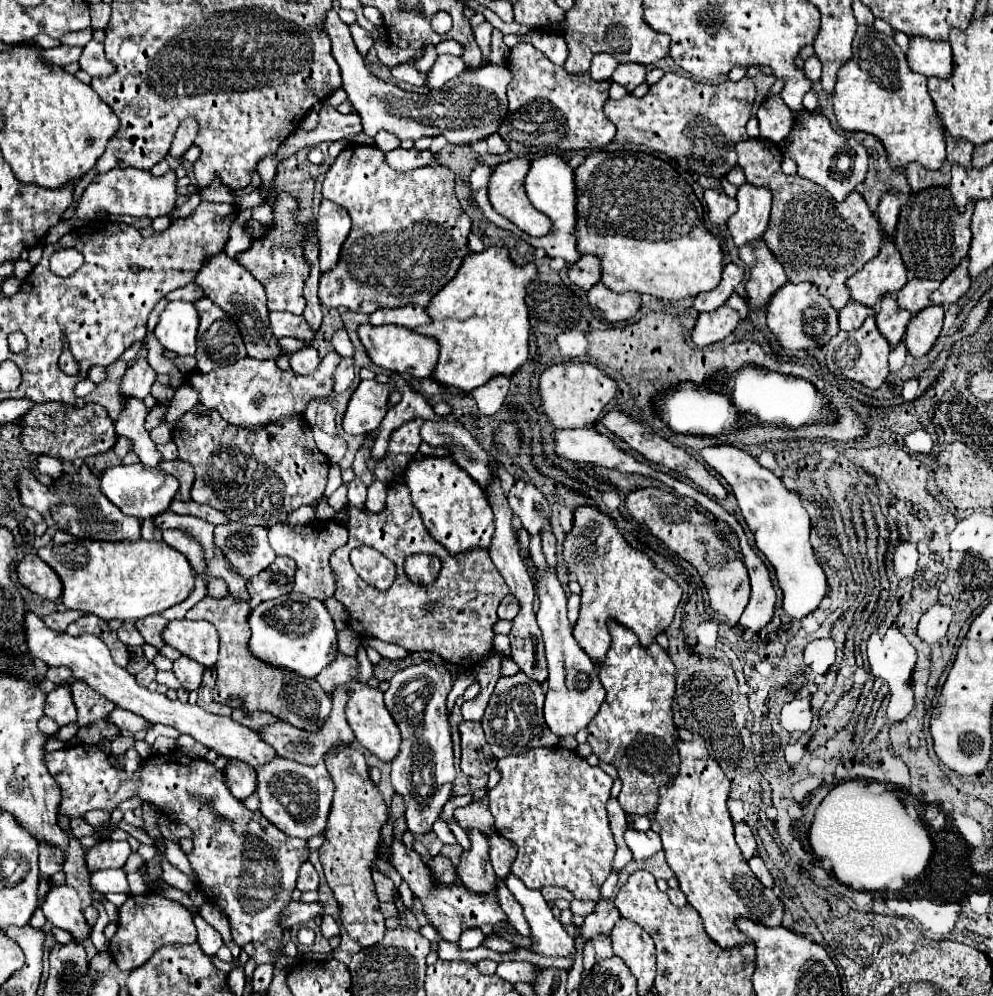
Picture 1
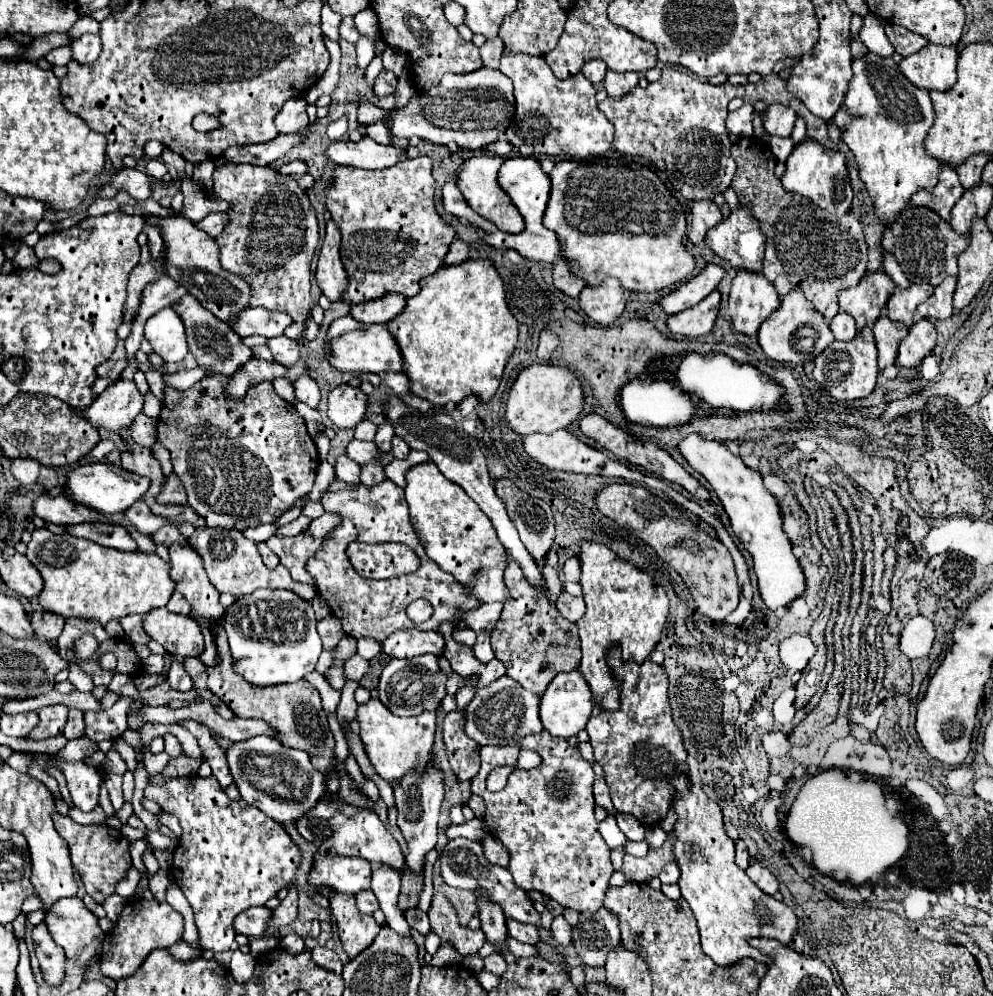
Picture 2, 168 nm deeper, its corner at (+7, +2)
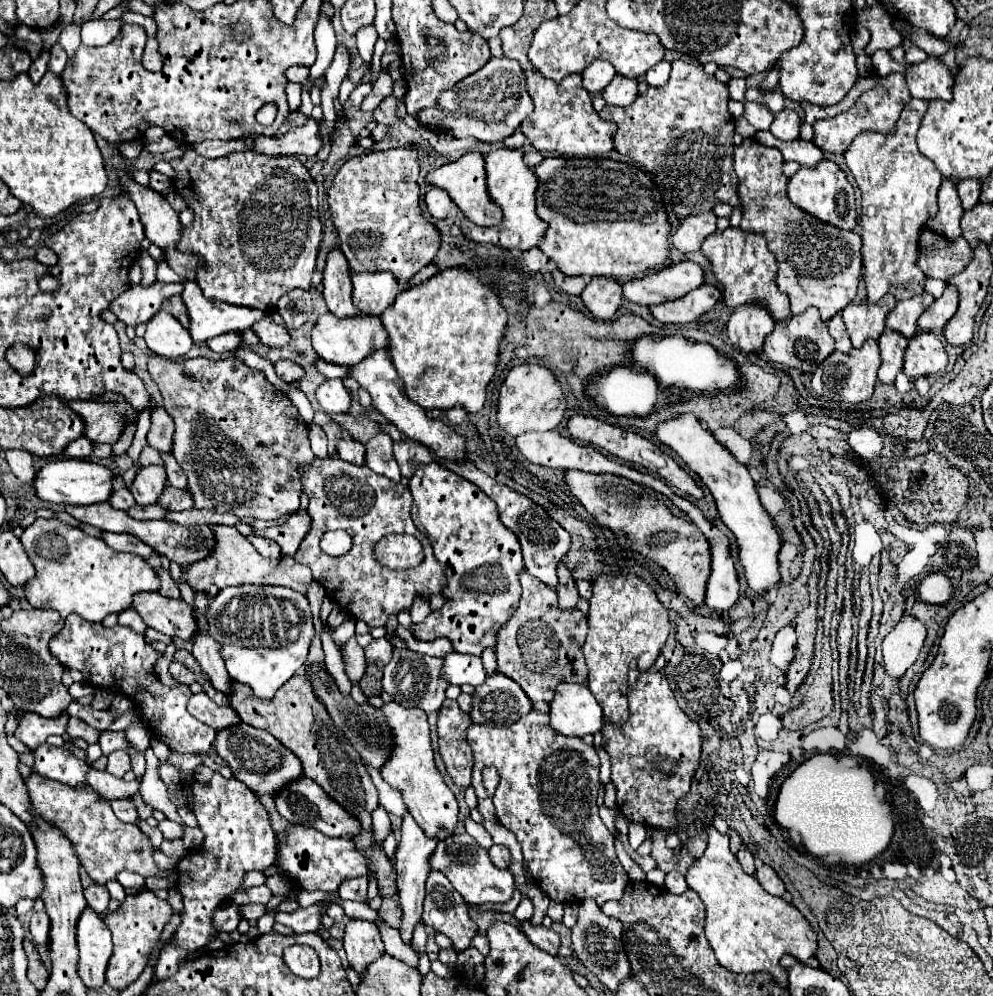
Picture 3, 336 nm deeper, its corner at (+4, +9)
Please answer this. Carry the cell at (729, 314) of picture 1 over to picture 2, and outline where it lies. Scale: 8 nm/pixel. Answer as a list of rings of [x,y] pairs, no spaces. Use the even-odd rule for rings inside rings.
[[[715,290],[711,292],[711,296],[707,296],[707,300],[703,300],[703,304],[697,304],[697,308],[689,308],[679,314],[673,314],[667,320],[669,330],[685,338],[697,338],[709,334],[719,314],[719,302],[721,302],[721,294],[719,290]]]

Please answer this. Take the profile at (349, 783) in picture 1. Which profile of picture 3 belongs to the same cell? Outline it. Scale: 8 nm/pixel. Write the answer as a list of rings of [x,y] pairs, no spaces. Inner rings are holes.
[[[350,921],[342,943],[348,963],[358,975],[364,975],[368,965],[386,953],[380,931],[372,921]]]

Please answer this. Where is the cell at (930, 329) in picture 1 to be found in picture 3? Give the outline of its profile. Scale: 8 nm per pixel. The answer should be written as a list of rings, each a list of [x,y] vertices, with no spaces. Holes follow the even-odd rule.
[[[918,333],[906,347],[904,373],[906,377],[930,377],[946,373],[946,351],[942,341],[932,333]]]

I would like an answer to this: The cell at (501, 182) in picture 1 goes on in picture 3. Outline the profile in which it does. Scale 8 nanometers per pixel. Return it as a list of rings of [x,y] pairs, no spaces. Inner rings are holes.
[[[470,151],[462,155],[458,161],[442,165],[426,175],[426,183],[432,187],[438,187],[450,195],[450,199],[458,205],[458,209],[464,213],[464,217],[476,225],[490,227],[496,225],[502,219],[502,213],[498,213],[498,207],[490,201],[486,195],[486,173],[484,173],[484,157],[482,153]]]

